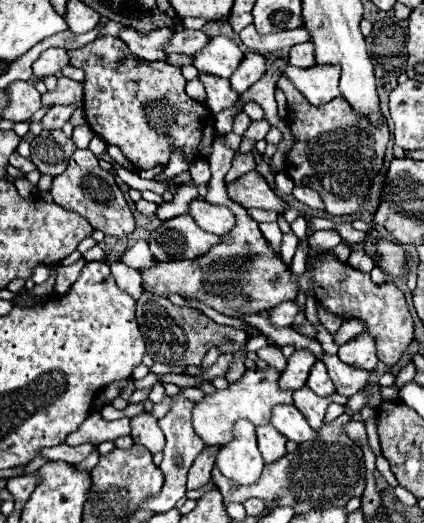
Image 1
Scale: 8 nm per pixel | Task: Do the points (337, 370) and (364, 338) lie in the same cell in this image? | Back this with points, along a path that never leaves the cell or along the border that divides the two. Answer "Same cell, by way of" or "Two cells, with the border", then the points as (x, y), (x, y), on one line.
Two cells, with the border (337, 355), (340, 357), (340, 360), (342, 360), (342, 362), (345, 362), (346, 364), (358, 368), (365, 368), (366, 370), (372, 372)

